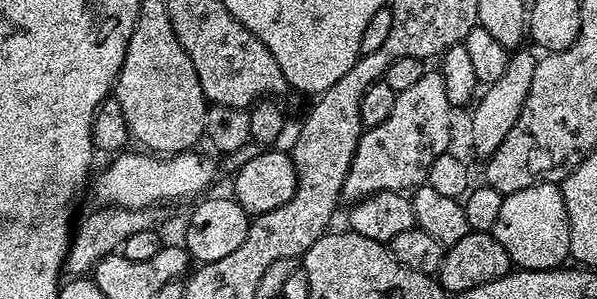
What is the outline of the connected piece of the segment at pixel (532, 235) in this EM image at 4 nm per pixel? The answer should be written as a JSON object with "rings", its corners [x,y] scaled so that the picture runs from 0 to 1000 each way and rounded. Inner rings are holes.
{"rings":[[[899,612],[893,625],[879,625],[879,639],[848,649],[839,679],[839,706],[832,719],[832,746],[826,746],[821,776],[832,799],[832,813],[839,813],[846,839],[853,839],[858,890],[871,900],[933,900],[956,856],[953,719],[946,692],[943,635],[931,612]]]}

